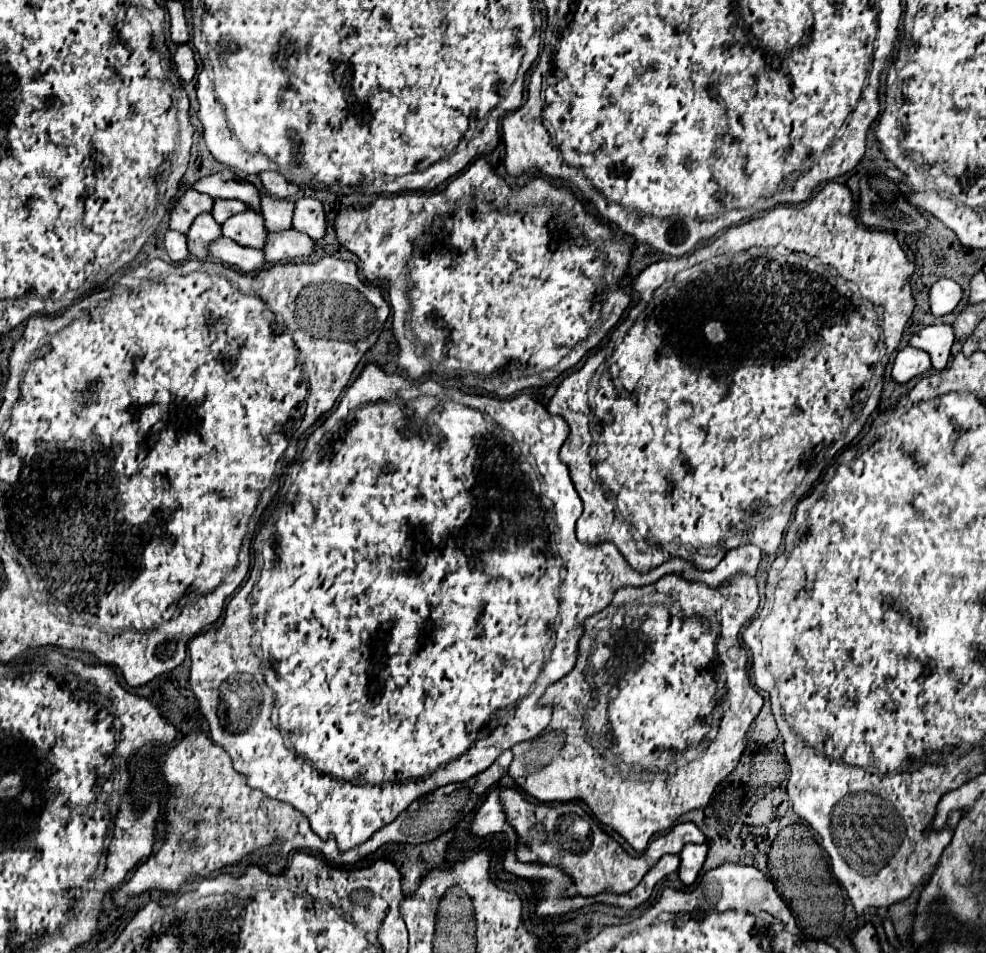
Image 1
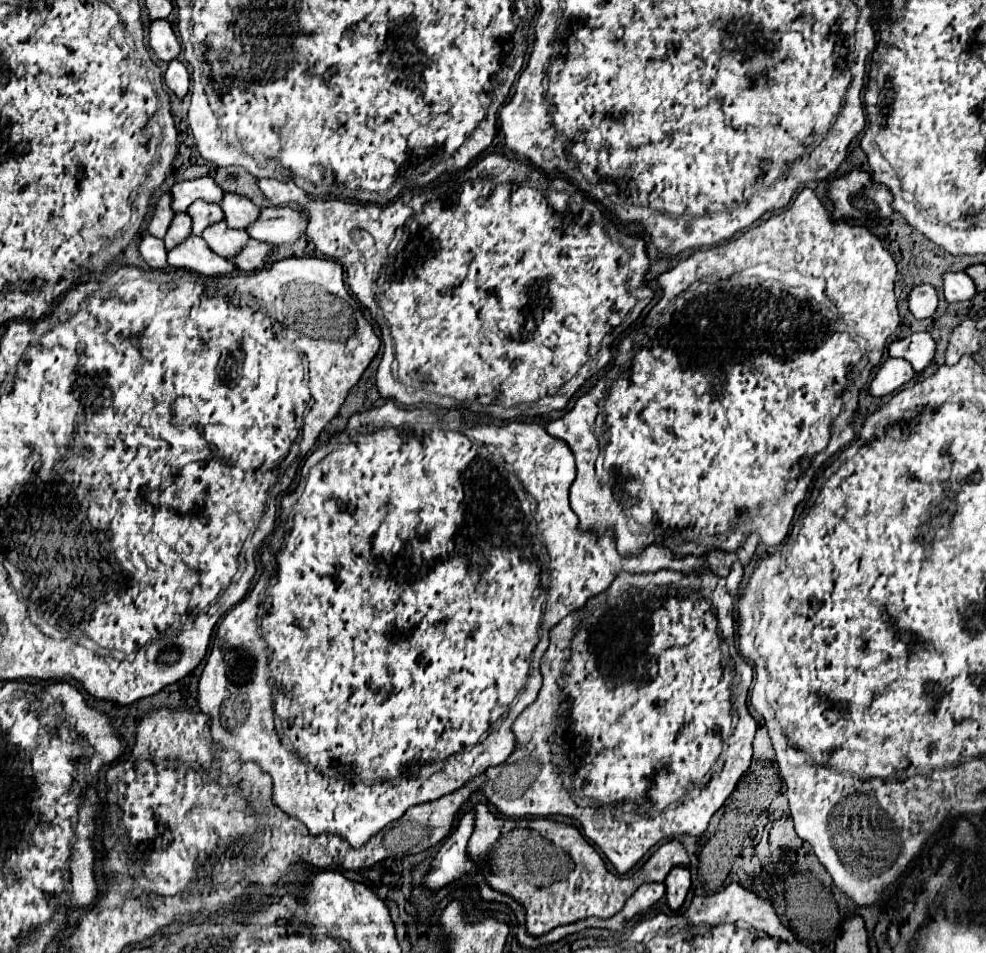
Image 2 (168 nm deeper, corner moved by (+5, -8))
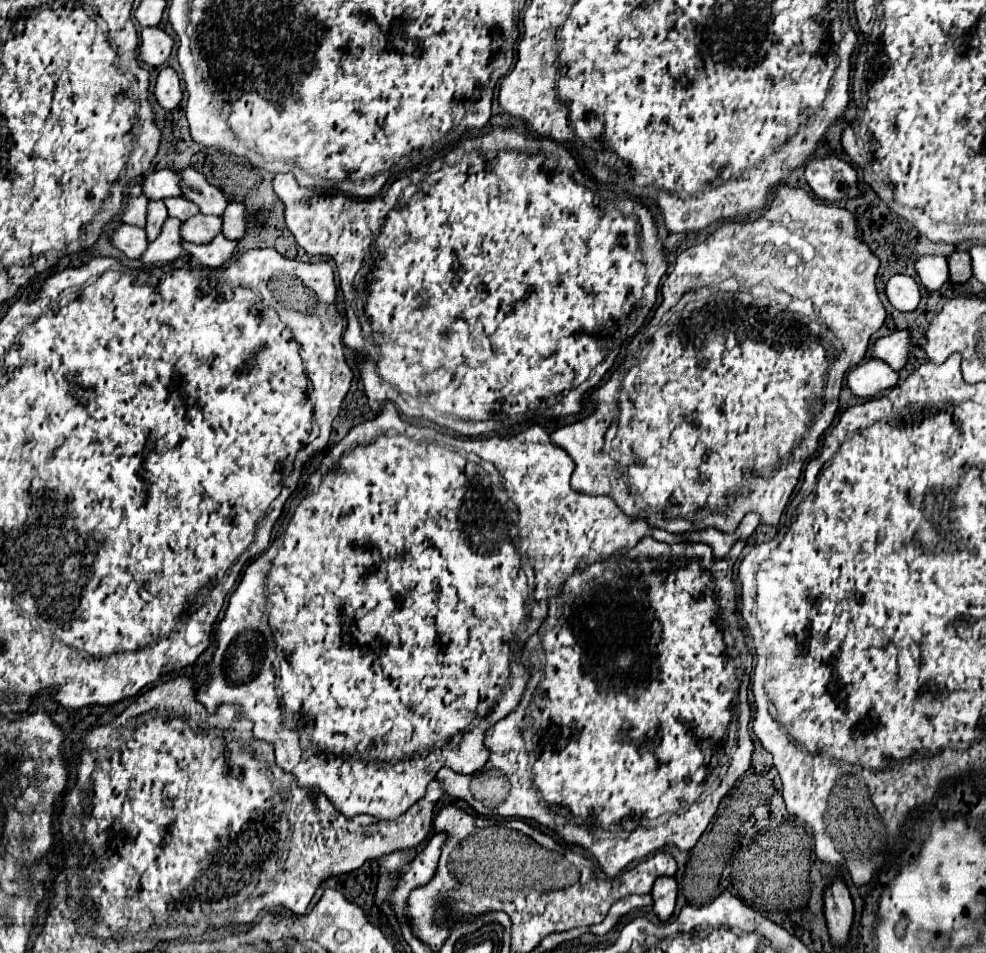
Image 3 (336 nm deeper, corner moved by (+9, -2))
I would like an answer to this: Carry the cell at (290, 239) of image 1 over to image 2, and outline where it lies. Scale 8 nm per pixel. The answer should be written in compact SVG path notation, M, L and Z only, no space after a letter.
M249 239L245 243L245 247L235 255L231 257L229 261L239 269L239 271L257 271L265 265L265 261L269 259L271 255L271 249L273 245L269 243L259 243L255 239Z

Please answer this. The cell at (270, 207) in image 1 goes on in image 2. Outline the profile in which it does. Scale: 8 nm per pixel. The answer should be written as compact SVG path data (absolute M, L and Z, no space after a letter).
M223 193L221 209L225 213L225 223L235 229L245 229L247 223L259 215L259 207L253 205L253 201L235 193Z

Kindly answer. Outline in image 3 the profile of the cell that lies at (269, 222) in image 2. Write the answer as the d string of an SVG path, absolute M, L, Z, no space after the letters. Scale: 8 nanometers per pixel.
M233 201L223 213L223 235L227 239L241 239L247 233L251 219L253 215L249 215L249 209L243 203Z

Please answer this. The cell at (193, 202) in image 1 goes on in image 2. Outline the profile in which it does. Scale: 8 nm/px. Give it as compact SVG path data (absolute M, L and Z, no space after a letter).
M159 191L159 199L157 199L155 207L153 207L153 217L151 217L149 225L147 225L147 231L153 237L163 237L167 233L167 227L171 225L171 215L175 215L171 211L171 195Z

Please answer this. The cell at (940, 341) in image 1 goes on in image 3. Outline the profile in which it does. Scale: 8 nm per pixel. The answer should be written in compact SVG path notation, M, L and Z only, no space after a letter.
M903 329L903 331L895 331L887 337L877 339L875 347L873 347L873 357L879 357L883 361L887 361L895 371L901 371L911 355L911 331Z

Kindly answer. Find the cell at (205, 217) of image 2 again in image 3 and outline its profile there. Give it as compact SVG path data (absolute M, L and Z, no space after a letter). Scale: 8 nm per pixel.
M183 197L169 199L169 201L165 201L165 205L169 209L169 215L171 217L177 217L181 221L187 221L191 215L197 215L199 213L199 207L193 201L187 201Z

